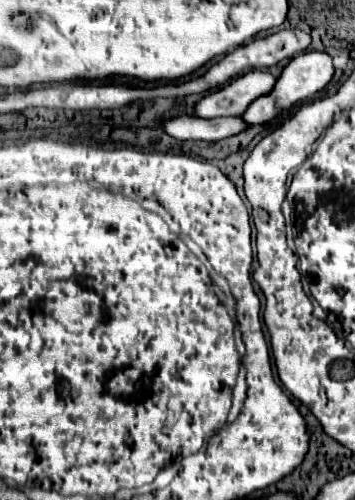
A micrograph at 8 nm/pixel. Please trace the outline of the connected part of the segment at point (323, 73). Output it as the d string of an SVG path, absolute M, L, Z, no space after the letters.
M303 52L299 56L295 56L281 72L281 76L275 82L275 88L269 92L269 96L259 96L259 100L253 100L253 104L249 104L247 112L243 112L243 120L247 120L249 126L253 124L265 124L269 120L273 120L277 114L281 114L281 110L287 110L289 106L293 106L299 100L311 98L313 94L321 92L329 80L333 78L333 60L329 54L325 52Z

